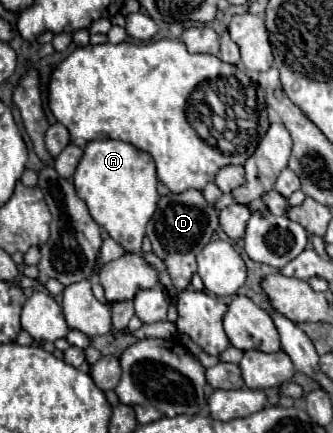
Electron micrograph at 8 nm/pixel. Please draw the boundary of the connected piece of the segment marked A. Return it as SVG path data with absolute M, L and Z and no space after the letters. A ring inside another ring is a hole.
M91 141L87 143L81 161L75 169L73 185L77 197L85 201L95 223L103 227L125 251L141 253L145 225L155 213L159 201L153 157L125 141Z

